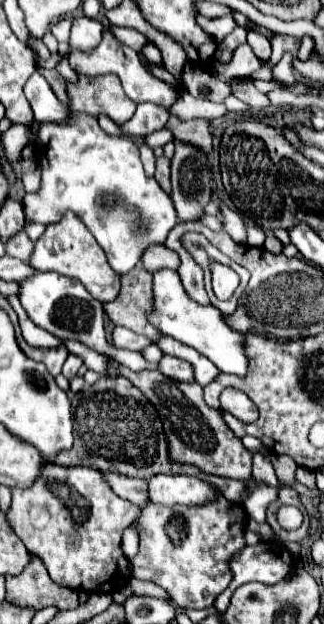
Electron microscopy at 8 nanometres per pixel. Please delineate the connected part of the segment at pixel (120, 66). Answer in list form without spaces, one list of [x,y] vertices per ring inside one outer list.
[[[103,33],[101,43],[99,43],[95,49],[89,49],[89,51],[73,49],[73,51],[69,53],[69,63],[71,63],[71,67],[73,67],[77,73],[83,73],[83,75],[103,75],[103,73],[115,73],[115,75],[119,75],[125,93],[127,93],[135,103],[151,101],[151,103],[157,103],[157,105],[167,105],[167,107],[171,107],[171,105],[175,103],[175,99],[179,97],[179,93],[177,93],[175,87],[171,87],[169,83],[165,83],[165,81],[161,81],[161,79],[155,79],[151,73],[147,73],[147,71],[141,67],[139,59],[137,59],[137,53],[133,53],[133,49],[127,47],[125,43],[117,41],[111,33]]]

